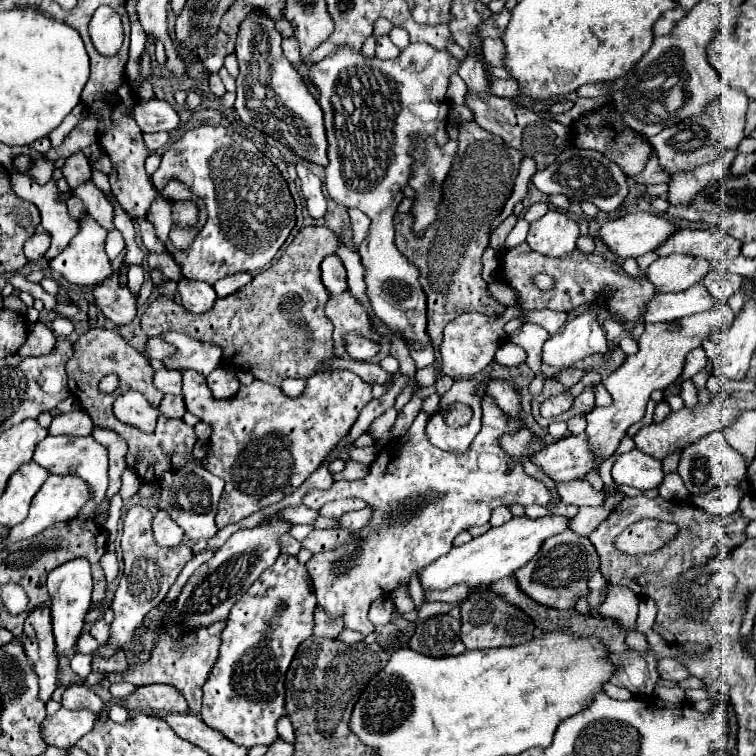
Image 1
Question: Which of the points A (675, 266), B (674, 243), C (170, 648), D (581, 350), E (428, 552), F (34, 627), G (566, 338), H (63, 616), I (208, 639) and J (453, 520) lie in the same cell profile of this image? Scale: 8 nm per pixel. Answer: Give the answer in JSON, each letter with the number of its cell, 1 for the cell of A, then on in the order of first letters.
{"A":1,"B":2,"C":3,"D":4,"E":5,"F":6,"G":4,"H":7,"I":3,"J":5}

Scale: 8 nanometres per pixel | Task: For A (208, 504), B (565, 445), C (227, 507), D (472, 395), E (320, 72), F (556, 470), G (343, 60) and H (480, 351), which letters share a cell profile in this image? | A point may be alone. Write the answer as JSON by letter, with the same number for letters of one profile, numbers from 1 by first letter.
{"A":1,"B":2,"C":3,"D":4,"E":5,"F":2,"G":5,"H":6}

